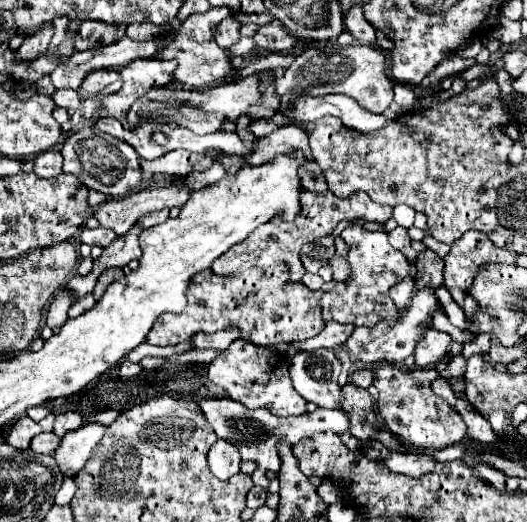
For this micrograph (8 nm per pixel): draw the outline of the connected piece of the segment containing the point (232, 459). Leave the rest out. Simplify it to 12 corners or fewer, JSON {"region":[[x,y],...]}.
{"region":[[218,439],[208,451],[210,471],[222,481],[240,471],[238,449]]}

